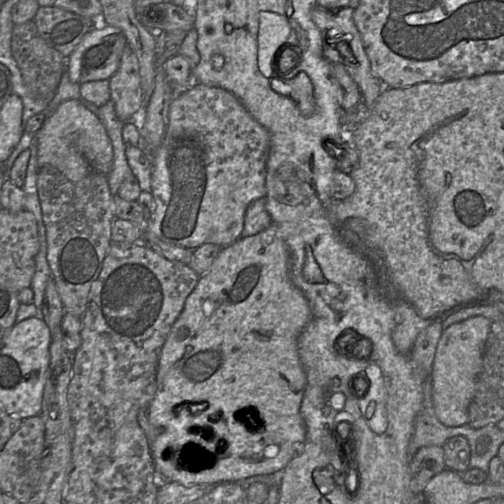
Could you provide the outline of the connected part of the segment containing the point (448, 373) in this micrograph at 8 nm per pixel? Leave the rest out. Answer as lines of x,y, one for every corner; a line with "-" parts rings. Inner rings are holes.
474,316
442,331
431,371
432,402
438,420
448,427
468,424
468,409
482,368
485,344
492,321

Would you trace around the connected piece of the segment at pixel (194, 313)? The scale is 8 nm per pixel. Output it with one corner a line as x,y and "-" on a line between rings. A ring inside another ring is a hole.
271,224
260,233
240,237
230,245
221,248
209,270
199,277
194,290
186,298
184,308
172,325
161,350
156,376
156,392
147,406
149,423
156,430
156,437
150,445
150,451
156,473
162,481
177,482
184,486
243,481
249,477
283,471
290,460
302,450
306,428
300,407
307,376
298,352
298,337
310,322
312,313
306,297
292,283
289,269
288,246
277,235
276,225
-
198,447
209,450
215,457
196,457
191,451
198,450

